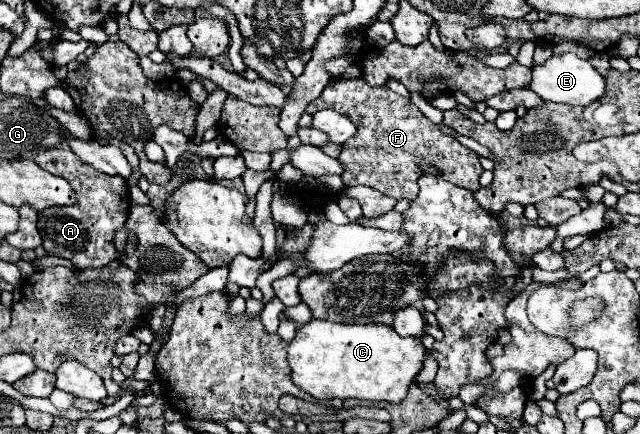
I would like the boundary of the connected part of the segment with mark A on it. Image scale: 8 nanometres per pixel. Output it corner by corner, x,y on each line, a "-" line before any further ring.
56,148
56,150
44,150
36,156
36,162
56,174
66,178
72,188
76,190
78,204
76,206
54,206
44,212
40,212
38,218
38,230
44,240
44,250
48,254
66,258
74,264
74,268
100,268
108,262
116,260
116,248
114,248
114,234
118,228
126,224
128,212
130,212
130,196
128,196
128,184
120,176
106,176
102,172
96,172
92,166
86,166
72,150
68,148

